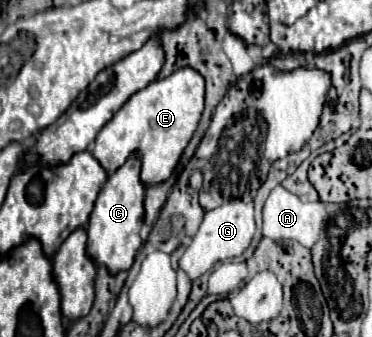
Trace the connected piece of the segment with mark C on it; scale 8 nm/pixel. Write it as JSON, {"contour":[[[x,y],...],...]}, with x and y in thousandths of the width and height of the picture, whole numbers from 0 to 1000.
{"contour":[[[355,460],[312,513],[290,525],[290,537],[280,543],[253,602],[253,626],[231,674],[231,691],[237,691],[231,745],[237,745],[237,763],[258,786],[285,792],[296,816],[344,804],[360,780],[371,739],[382,733],[371,685],[387,644],[387,567],[392,555],[376,537],[376,478],[366,460]]]}

